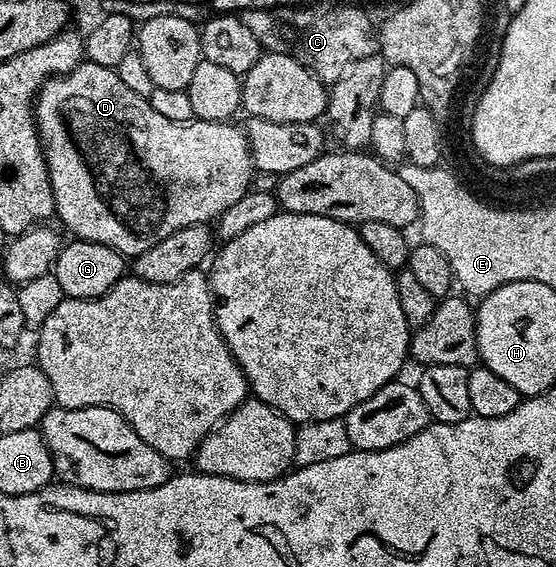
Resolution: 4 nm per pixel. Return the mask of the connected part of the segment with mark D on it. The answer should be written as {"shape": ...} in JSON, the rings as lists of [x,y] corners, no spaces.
{"shape":[[[82,61],[77,68],[67,72],[66,75],[54,75],[53,78],[48,79],[37,92],[35,122],[37,134],[41,136],[41,145],[45,152],[45,164],[49,169],[49,180],[53,190],[53,210],[56,218],[61,218],[62,225],[73,234],[70,236],[85,239],[88,243],[107,245],[126,257],[142,255],[144,251],[151,249],[151,245],[159,245],[159,241],[171,237],[171,233],[187,225],[216,220],[217,216],[231,209],[231,205],[235,205],[239,197],[246,195],[255,183],[255,166],[253,155],[249,152],[249,138],[245,136],[240,126],[236,127],[233,121],[209,122],[196,117],[190,119],[188,123],[167,121],[167,117],[151,109],[146,96],[135,93],[135,89],[127,89],[127,85],[123,85],[116,70],[111,67]]]}

